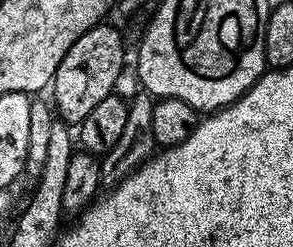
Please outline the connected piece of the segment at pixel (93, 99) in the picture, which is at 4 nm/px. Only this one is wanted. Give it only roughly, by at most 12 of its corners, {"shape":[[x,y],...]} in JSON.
{"shape":[[101,21],[62,57],[50,84],[79,125],[117,90],[124,39]]}

